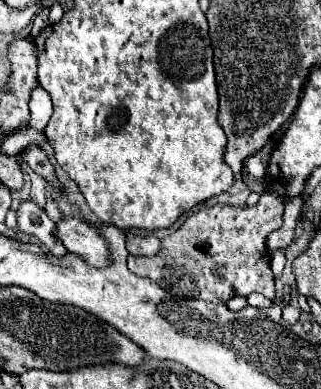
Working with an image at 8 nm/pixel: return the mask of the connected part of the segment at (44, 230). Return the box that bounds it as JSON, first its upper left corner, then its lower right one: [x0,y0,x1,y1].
[17,201,67,255]

